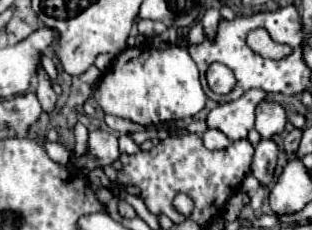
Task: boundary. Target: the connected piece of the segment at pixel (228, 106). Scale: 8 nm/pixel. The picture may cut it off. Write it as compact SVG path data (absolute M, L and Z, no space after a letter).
M251 89L241 99L217 105L207 115L208 128L220 130L231 141L246 139L249 129L254 128L255 109L265 99L264 91Z

